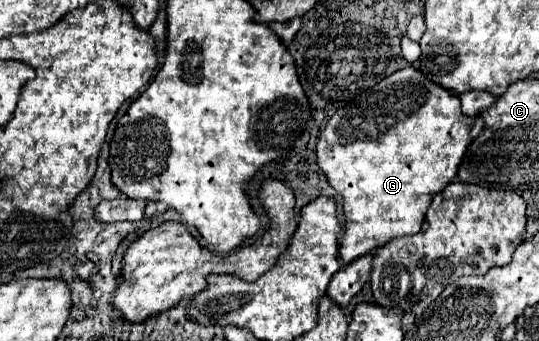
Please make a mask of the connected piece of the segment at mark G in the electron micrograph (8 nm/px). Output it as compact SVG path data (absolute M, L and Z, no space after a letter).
M412 65L386 77L378 89L366 91L366 101L352 103L350 117L348 109L350 107L344 107L342 115L336 113L328 121L316 151L318 167L326 173L330 185L344 199L346 233L342 237L338 257L346 263L386 245L390 239L418 233L432 197L456 179L458 163L462 163L466 147L470 147L482 131L482 119L478 119L478 115L462 115L458 95L430 83L430 79L426 79L426 75Z

